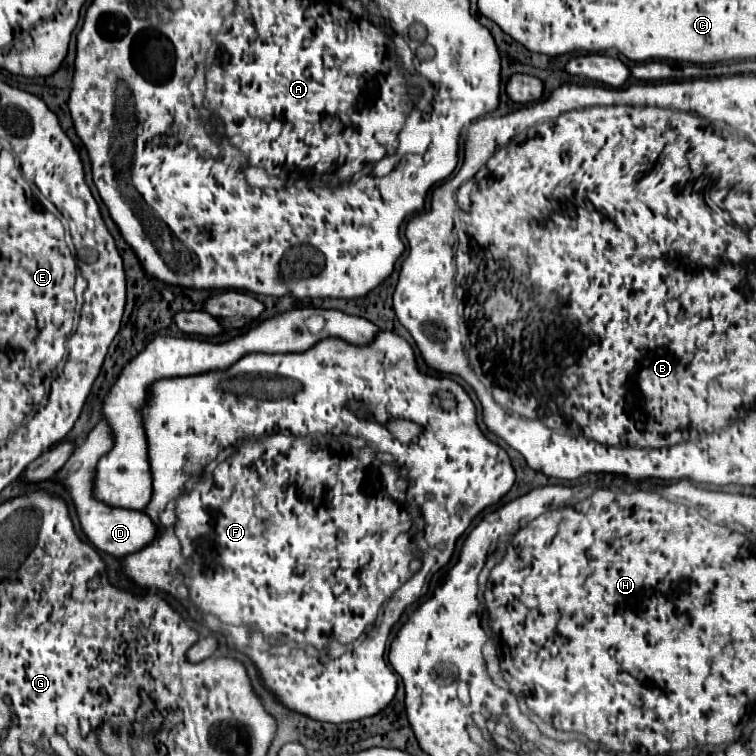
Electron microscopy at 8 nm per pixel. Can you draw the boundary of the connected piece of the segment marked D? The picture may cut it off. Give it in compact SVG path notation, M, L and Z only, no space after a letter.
M100 420L94 426L94 430L82 440L82 444L74 450L70 460L62 466L62 470L58 472L58 480L64 482L66 488L70 490L70 496L78 510L82 530L90 538L90 542L98 550L120 558L148 546L158 536L158 528L156 524L152 524L152 520L148 520L146 512L136 512L128 508L110 508L108 504L100 504L100 500L96 500L92 492L92 480L96 474L96 464L100 456L108 454L108 448L112 448L112 428L108 428L106 420Z

